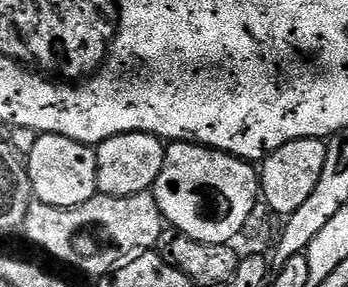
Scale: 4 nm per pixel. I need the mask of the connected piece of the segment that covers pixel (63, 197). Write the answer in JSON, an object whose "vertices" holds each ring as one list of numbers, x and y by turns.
{"vertices":[[42,134,34,139,27,157,27,169,29,182,33,185,33,197,40,205,70,210,79,204,87,204,87,200,99,193,97,151,94,147,58,134]]}

